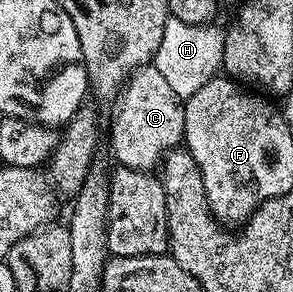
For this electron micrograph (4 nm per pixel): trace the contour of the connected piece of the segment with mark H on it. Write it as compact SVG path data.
M171 16L163 28L163 40L159 40L159 48L151 64L167 79L171 92L175 92L177 98L186 100L222 69L224 40L225 30L217 24L183 24L183 20Z

